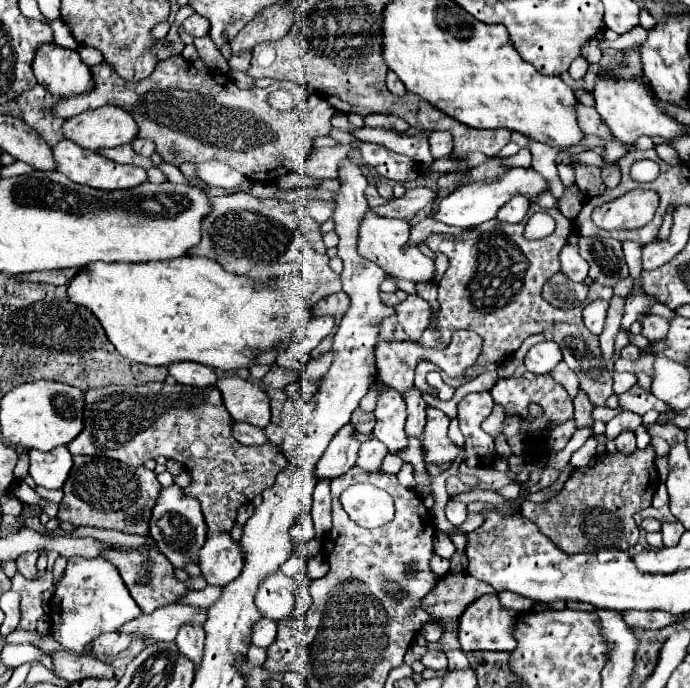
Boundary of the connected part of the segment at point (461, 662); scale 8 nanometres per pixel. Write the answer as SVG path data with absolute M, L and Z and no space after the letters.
M459 649L459 651L445 651L445 655L447 655L447 659L449 659L449 669L465 669L465 667L469 667L469 661L467 661L467 657L465 657L465 653Z

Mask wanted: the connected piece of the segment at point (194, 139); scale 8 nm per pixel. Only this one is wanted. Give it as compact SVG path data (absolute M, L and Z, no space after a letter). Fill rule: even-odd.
M181 55L159 61L155 65L155 71L139 81L139 83L127 83L123 81L115 69L111 69L111 65L107 65L107 61L95 65L91 69L93 77L95 77L95 89L91 89L89 93L83 95L75 95L69 99L59 99L55 105L55 115L69 119L73 115L79 115L87 109L97 109L103 105L115 105L121 107L125 111L129 111L133 115L133 119L139 125L139 135L143 139L151 139L157 145L157 153L163 155L163 159L171 165L181 165L185 161L189 163L203 163L209 159L217 159L227 163L229 167L237 169L241 175L245 175L251 181L257 183L271 183L277 181L279 175L285 175L289 171L297 171L297 173L305 173L307 171L307 161L315 149L315 139L329 135L331 133L331 115L335 109L331 109L331 105L327 101L321 101L317 109L311 109L307 105L307 91L291 81L277 81L273 85L269 85L267 89L245 89L241 91L227 75L219 75L219 73L201 73L193 67L193 63L189 63L187 59L183 59ZM275 89L289 89L295 97L297 107L289 113L281 113L275 111L273 107L267 105L267 95Z

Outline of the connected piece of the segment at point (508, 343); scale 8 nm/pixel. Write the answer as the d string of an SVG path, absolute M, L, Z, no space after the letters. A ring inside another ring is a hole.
M549 209L557 227L549 239L529 241L523 237L525 223L509 225L497 219L487 221L475 229L469 229L461 237L429 235L427 247L435 253L445 253L449 257L449 269L439 281L439 305L437 329L427 329L419 343L425 347L437 347L451 339L451 331L471 329L481 335L482 353L470 371L459 377L449 377L441 373L447 385L457 389L476 377L493 371L503 365L519 345L535 333L541 333L553 323L581 323L581 311L555 309L541 297L541 287L545 281L559 271L559 249L567 243L567 233L571 233L571 221L563 217L559 209ZM441 333L441 339L435 335Z

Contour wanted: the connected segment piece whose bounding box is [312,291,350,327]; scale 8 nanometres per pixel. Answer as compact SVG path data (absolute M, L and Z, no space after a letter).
M340 291L321 299L313 308L313 316L331 315L335 318L335 326L338 327L343 315L346 313L350 305L349 296Z

